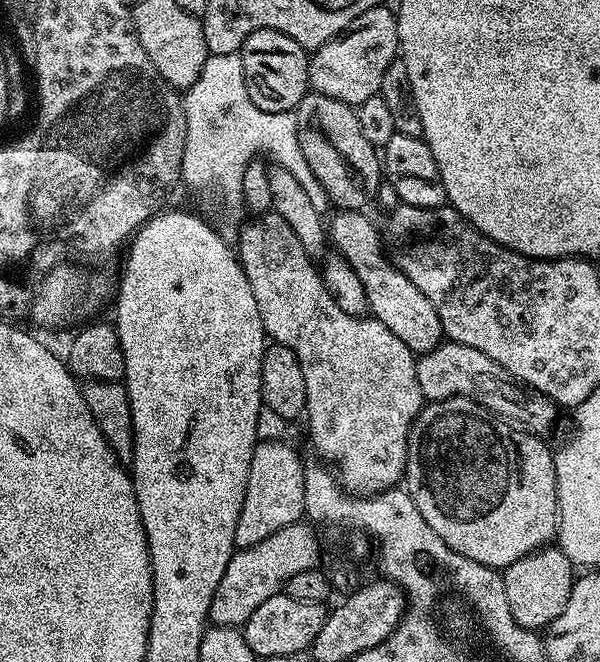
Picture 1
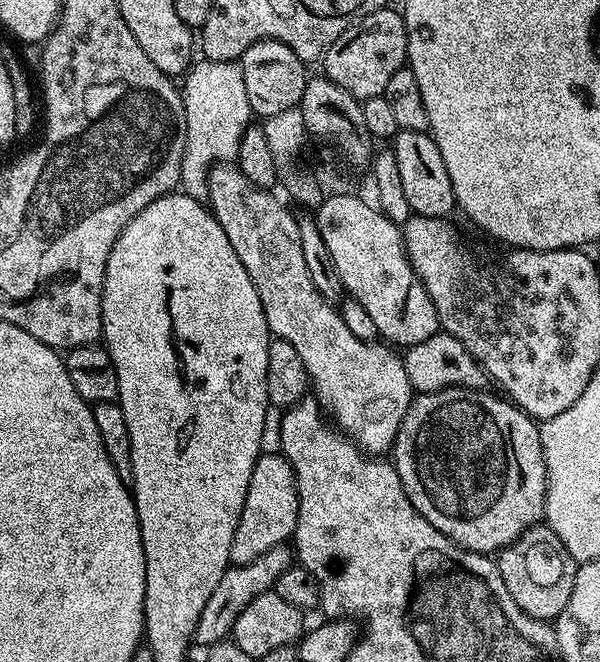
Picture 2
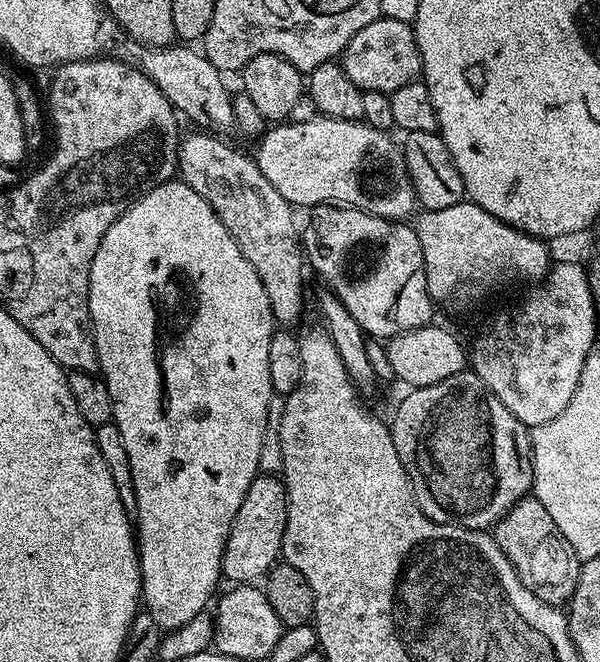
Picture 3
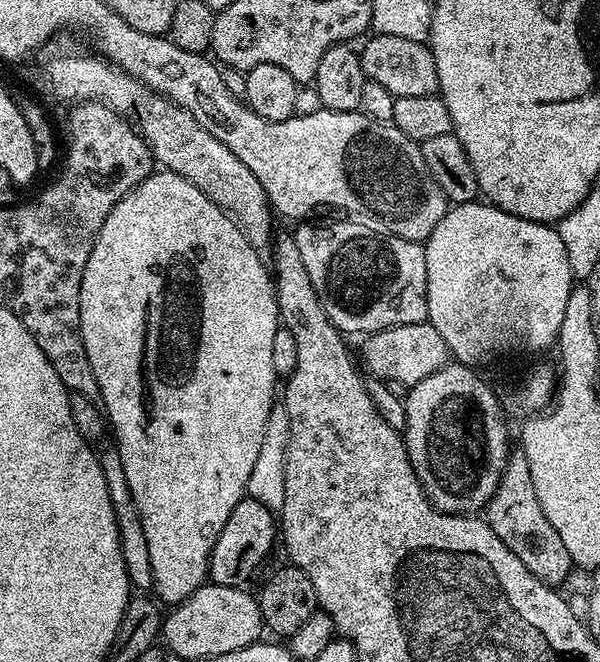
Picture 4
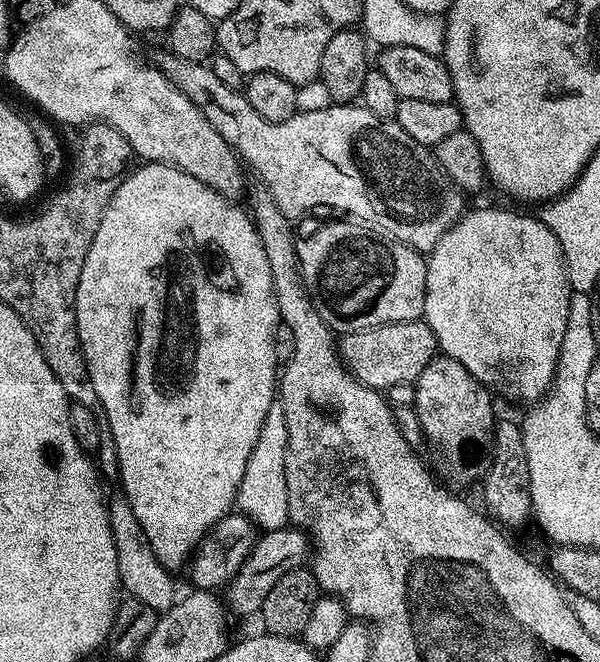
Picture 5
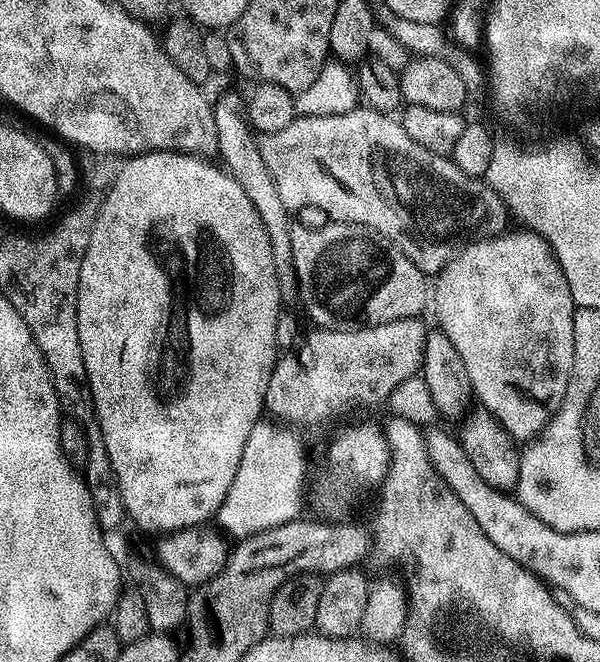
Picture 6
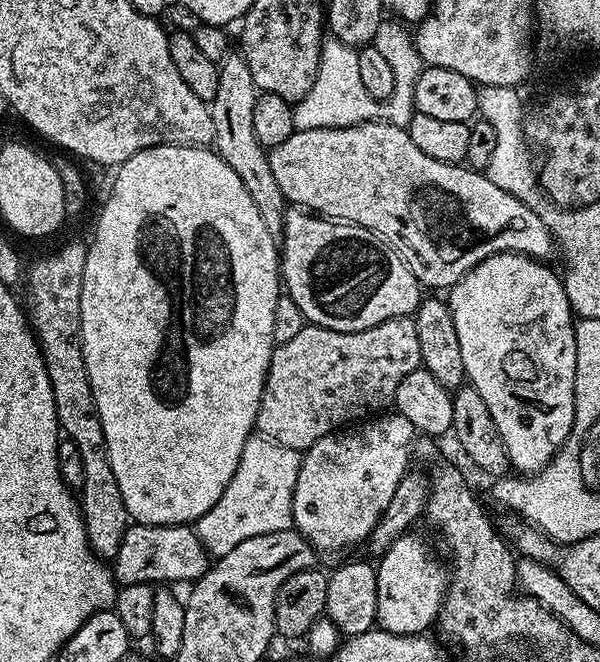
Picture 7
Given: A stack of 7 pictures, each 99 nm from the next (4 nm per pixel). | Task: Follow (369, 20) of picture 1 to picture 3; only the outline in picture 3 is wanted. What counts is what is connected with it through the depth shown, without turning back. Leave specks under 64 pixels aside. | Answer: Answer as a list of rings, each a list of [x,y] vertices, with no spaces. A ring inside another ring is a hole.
[[[381,15],[379,20],[362,26],[344,48],[342,67],[346,78],[361,90],[391,93],[402,86],[413,83],[421,75],[420,51],[413,25],[407,20],[395,20]]]

